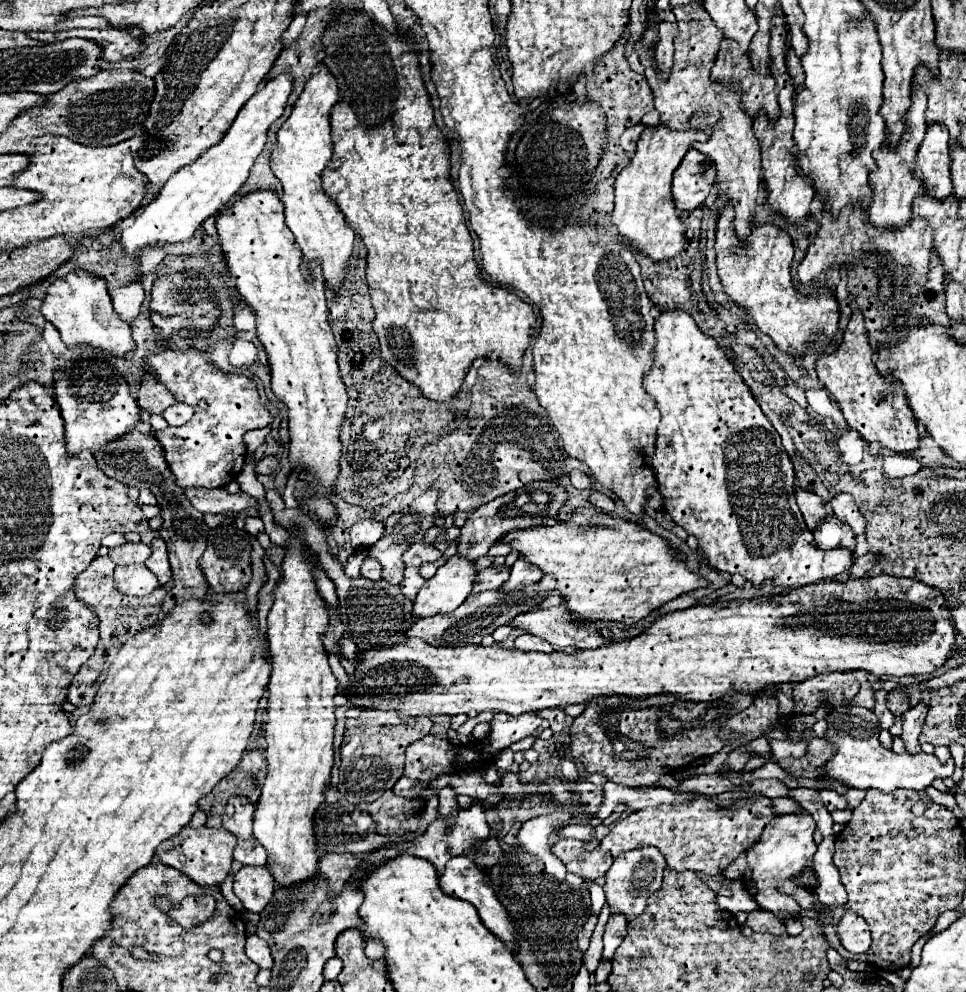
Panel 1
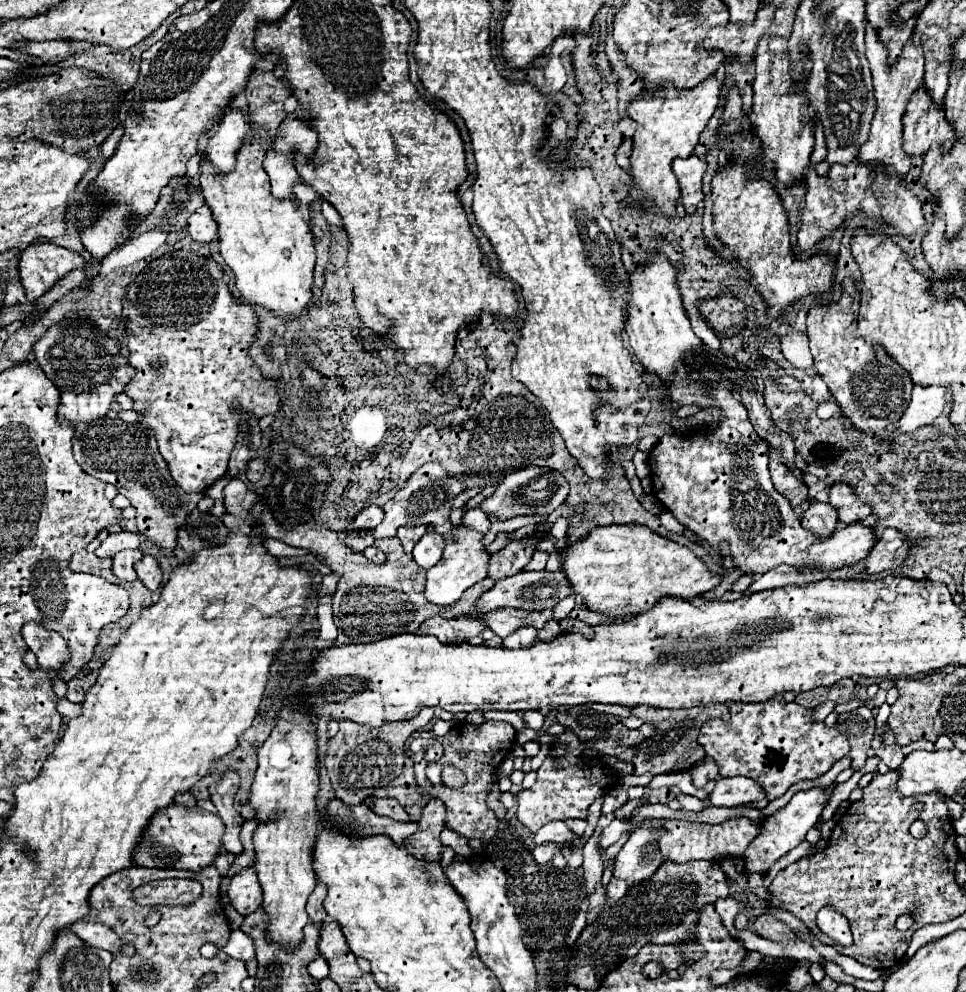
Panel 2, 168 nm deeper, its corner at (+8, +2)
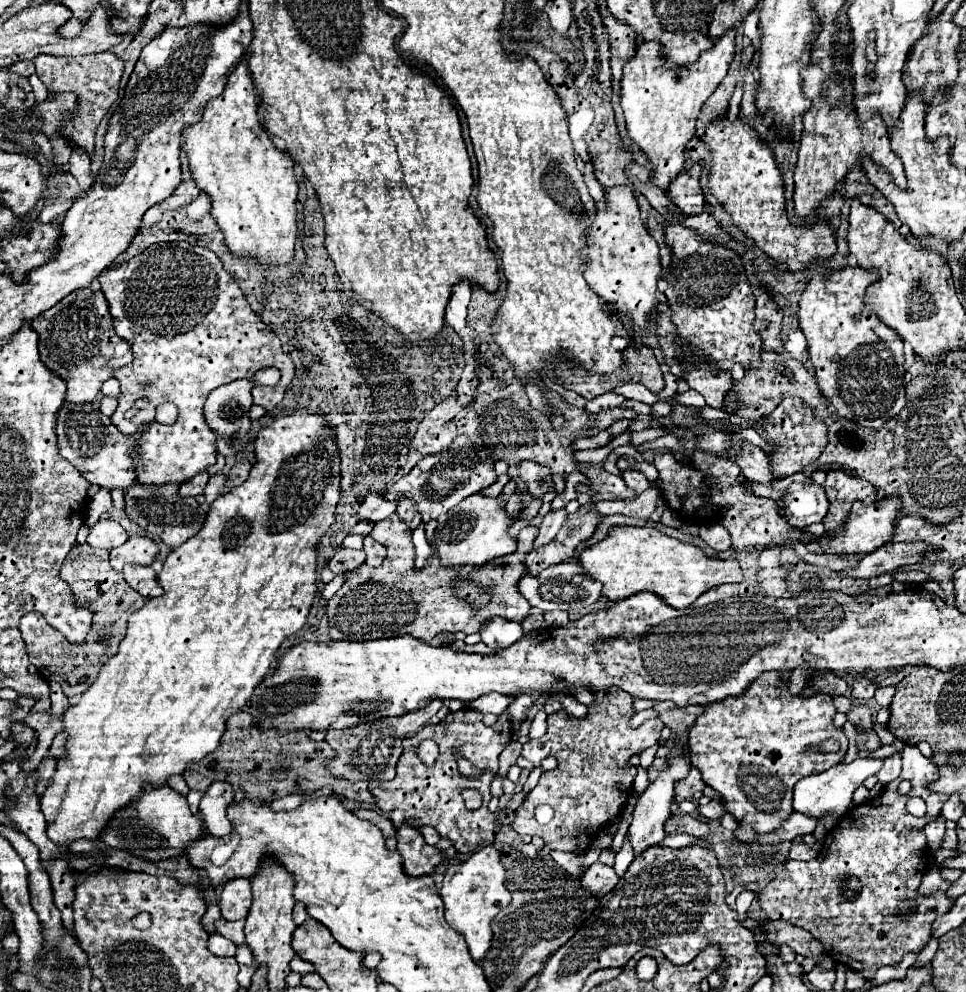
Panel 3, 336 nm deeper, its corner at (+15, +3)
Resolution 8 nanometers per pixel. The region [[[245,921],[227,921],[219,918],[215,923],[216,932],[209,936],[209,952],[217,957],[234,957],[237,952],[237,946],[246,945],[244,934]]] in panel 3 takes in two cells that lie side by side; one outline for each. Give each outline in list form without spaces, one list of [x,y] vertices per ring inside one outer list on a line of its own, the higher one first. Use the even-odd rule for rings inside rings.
[[[219,918],[215,923],[215,927],[217,928],[216,932],[219,932],[220,935],[230,939],[230,941],[233,941],[239,946],[246,945],[244,924],[245,921],[242,919],[238,919],[237,921],[227,921],[226,919]]]
[[[215,932],[209,936],[208,949],[209,952],[217,955],[217,957],[234,957],[237,952],[237,944],[219,932]]]

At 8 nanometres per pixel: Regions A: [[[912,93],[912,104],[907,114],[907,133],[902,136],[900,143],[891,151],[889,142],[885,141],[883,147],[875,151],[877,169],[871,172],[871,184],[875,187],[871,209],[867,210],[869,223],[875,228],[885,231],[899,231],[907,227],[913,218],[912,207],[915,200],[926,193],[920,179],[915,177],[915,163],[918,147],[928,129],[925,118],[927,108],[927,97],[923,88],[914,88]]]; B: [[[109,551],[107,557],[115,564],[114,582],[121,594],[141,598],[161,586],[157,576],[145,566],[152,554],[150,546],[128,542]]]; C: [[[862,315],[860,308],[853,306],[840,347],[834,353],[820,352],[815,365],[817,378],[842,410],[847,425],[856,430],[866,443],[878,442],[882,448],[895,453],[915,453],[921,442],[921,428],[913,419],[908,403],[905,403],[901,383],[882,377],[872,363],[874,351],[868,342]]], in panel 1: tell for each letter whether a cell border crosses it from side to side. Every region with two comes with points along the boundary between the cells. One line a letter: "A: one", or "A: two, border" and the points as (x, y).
A: one
B: two, border (144, 565), (130, 564), (117, 565), (115, 567)
C: one

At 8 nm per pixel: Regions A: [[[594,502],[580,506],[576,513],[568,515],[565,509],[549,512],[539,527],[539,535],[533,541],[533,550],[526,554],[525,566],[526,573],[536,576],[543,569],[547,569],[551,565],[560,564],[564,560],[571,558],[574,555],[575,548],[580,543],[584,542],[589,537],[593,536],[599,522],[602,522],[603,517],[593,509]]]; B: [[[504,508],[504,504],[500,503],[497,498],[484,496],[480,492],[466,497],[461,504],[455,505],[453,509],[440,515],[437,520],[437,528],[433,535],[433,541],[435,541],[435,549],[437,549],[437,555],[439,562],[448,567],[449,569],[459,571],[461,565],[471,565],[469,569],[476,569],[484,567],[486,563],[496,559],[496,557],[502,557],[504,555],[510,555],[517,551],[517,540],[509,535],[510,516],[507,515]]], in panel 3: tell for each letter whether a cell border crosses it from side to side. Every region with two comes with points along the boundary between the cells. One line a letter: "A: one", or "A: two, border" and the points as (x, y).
A: two, border (567, 514), (553, 538), (546, 544), (542, 544), (533, 550)
B: one

